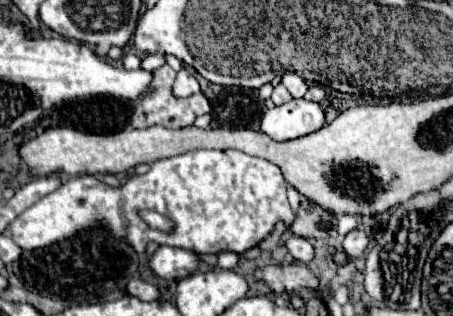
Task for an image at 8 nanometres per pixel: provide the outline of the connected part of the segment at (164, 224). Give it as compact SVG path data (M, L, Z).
M140 210L138 214L140 214L140 218L142 218L150 228L158 228L158 230L170 230L170 228L172 228L172 222L170 222L166 216L158 214L158 212Z

